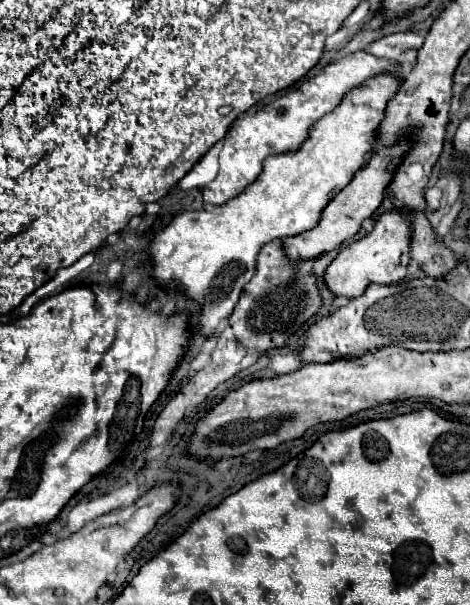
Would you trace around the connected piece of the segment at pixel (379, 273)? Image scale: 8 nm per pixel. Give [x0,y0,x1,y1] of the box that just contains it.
[325,211,413,297]

